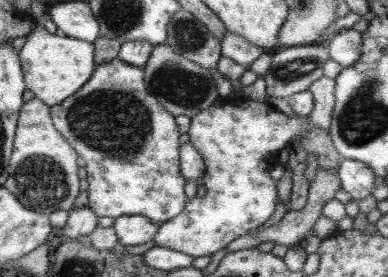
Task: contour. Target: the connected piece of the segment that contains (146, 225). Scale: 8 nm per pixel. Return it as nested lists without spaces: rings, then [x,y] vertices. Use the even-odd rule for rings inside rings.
[[[122,216],[115,220],[112,228],[118,238],[118,247],[125,247],[150,242],[156,237],[159,226],[144,216]]]

